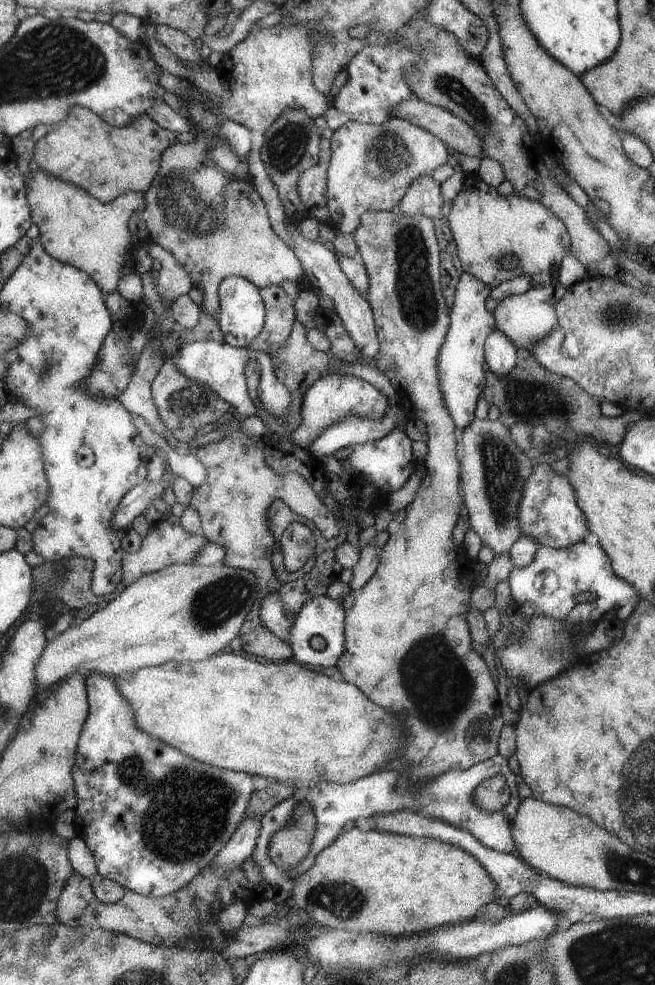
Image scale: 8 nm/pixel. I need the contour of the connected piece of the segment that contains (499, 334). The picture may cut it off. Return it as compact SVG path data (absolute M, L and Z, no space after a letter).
M495 328L486 340L486 364L499 377L510 375L517 366L517 346L500 329Z

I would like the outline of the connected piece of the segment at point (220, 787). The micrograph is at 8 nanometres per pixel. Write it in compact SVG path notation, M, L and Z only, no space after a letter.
M91 672L90 678L88 678L88 688L92 711L86 723L78 749L77 766L74 767L77 793L81 798L81 803L76 809L78 832L88 841L91 849L95 852L96 858L98 859L99 872L107 879L118 881L128 891L134 891L144 896L163 897L180 891L182 887L185 887L200 872L204 871L212 860L220 854L222 848L229 843L230 836L239 827L238 824L244 820L246 806L248 806L250 797L254 792L252 775L242 771L236 772L221 769L220 767L213 767L197 761L193 757L186 756L180 749L174 748L172 745L166 744L164 741L151 737L148 733L144 732L135 723L135 710L131 707L126 696L123 695L115 677L105 675L104 673Z

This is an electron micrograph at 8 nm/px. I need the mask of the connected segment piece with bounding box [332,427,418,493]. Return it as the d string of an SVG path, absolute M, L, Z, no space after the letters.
M396 427L382 439L368 441L357 445L350 445L334 451L332 455L341 464L342 468L349 468L352 476L360 472L360 478L364 482L368 481L375 487L382 488L382 492L397 491L408 480L408 477L416 470L418 463L414 459L412 452L413 437L406 435L403 428Z

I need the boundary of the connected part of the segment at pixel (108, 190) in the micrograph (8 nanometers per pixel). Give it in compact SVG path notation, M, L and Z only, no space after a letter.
M74 107L68 120L57 124L46 138L36 142L30 168L42 169L54 176L62 177L64 180L85 188L101 201L109 203L125 192L145 193L152 186L153 180L161 170L160 158L163 158L164 152L172 144L178 142L176 135L174 131L158 126L148 115L133 118L133 122L128 127L117 127L91 108Z

